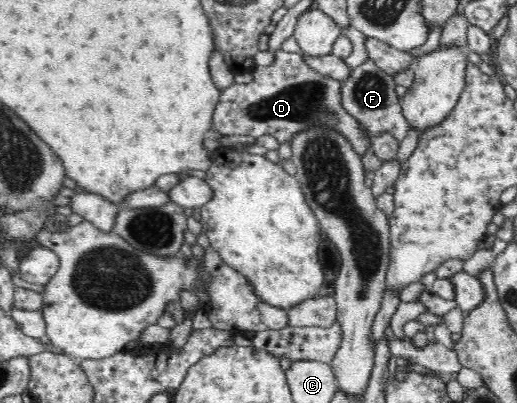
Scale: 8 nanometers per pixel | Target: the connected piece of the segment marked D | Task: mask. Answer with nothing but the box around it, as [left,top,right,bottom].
[213,50,373,159]

